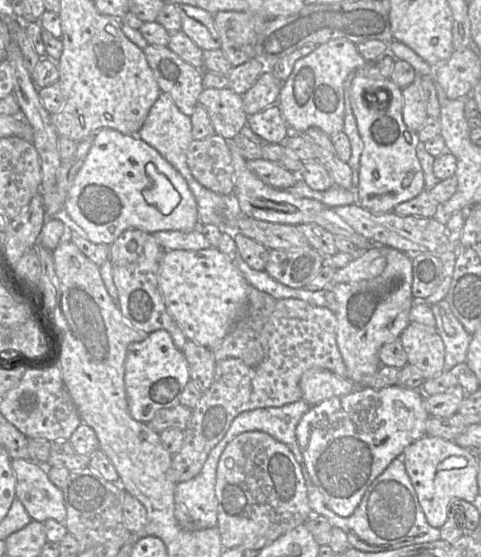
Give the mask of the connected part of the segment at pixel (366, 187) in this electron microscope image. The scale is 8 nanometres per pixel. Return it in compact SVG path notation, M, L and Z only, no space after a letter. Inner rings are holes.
M354 75L348 83L348 99L364 144L360 158L359 184L355 188L356 204L373 213L392 212L395 206L417 197L425 190L423 171L416 154L416 147L421 141L417 132L409 129L403 121L402 89L390 79ZM379 91L385 91L389 95L388 105L384 109L378 108L381 105L378 103Z

